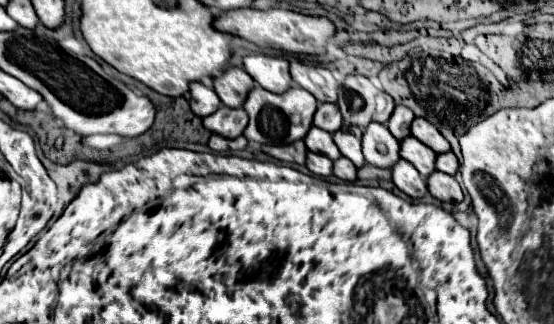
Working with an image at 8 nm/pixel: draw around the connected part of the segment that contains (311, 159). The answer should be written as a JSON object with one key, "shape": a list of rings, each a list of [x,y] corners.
{"shape":[[[306,152],[306,166],[316,176],[326,178],[332,174],[332,160],[322,156],[322,154],[316,154],[316,152]]]}

